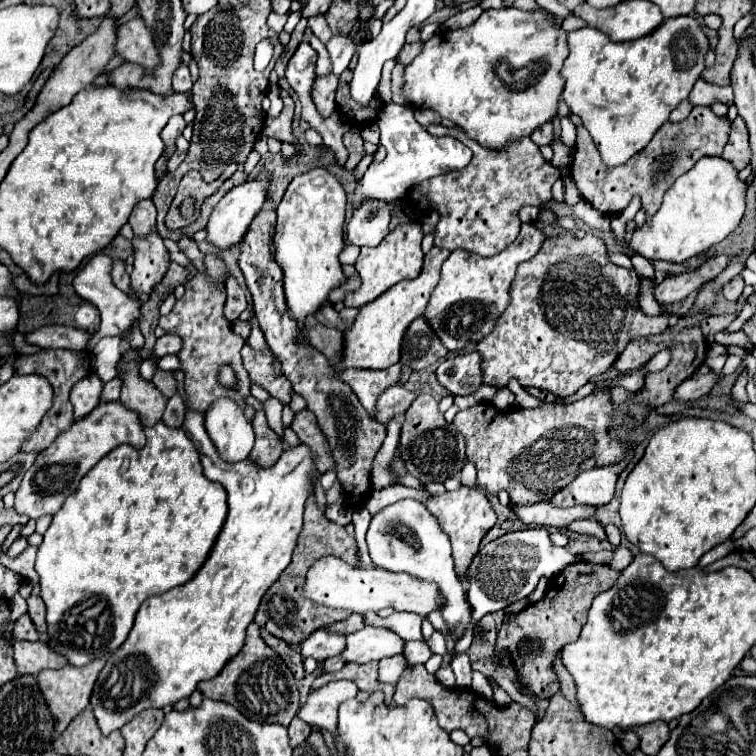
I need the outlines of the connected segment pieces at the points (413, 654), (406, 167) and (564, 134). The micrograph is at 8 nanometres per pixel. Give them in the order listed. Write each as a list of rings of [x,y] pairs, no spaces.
[[[407,642],[403,654],[409,666],[425,664],[429,660],[429,646],[425,642]]]
[[[385,104],[377,116],[375,122],[381,130],[381,146],[385,146],[387,156],[383,162],[373,162],[361,182],[355,186],[353,192],[353,210],[357,210],[365,200],[381,200],[381,202],[393,202],[403,198],[409,186],[419,184],[423,180],[429,180],[433,176],[439,176],[443,172],[465,168],[471,160],[471,150],[463,146],[459,140],[441,136],[431,136],[421,124],[417,124],[413,110],[399,106],[399,104]]]
[[[561,118],[561,142],[569,148],[575,144],[575,126],[569,118]]]

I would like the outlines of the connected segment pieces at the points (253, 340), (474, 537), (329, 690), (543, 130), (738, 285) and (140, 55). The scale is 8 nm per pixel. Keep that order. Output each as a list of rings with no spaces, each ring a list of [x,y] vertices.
[[[251,324],[251,334],[247,338],[247,344],[251,344],[253,350],[265,350],[267,348],[267,342],[265,342],[265,336],[263,336],[259,324]]]
[[[463,486],[459,490],[453,492],[445,492],[441,496],[431,496],[425,502],[427,510],[439,520],[443,532],[449,536],[451,546],[453,546],[453,562],[455,562],[455,572],[461,580],[465,580],[465,572],[469,568],[469,564],[473,562],[477,550],[479,550],[479,542],[483,540],[483,536],[493,528],[493,524],[497,522],[497,514],[491,506],[491,502],[487,500],[487,496],[479,490],[479,488],[469,488]]]
[[[349,680],[329,682],[309,694],[307,704],[299,710],[299,718],[305,720],[309,726],[321,726],[335,734],[339,704],[343,700],[355,698],[357,692],[357,686]]]
[[[551,122],[543,124],[539,130],[535,130],[535,132],[531,134],[531,140],[533,140],[537,146],[551,144],[551,142],[553,142],[553,124],[551,124]]]
[[[735,276],[735,278],[733,278],[729,284],[725,284],[725,286],[723,286],[723,296],[725,296],[727,300],[735,302],[735,300],[741,296],[743,288],[745,288],[745,284],[743,284],[741,276]]]
[[[139,14],[117,28],[115,52],[127,62],[141,64],[149,70],[159,64],[159,52],[153,44],[153,36]]]

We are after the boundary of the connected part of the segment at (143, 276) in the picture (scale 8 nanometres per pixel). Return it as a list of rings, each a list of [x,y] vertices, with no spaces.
[[[153,230],[149,236],[133,238],[133,248],[135,248],[135,264],[131,272],[131,288],[135,300],[139,300],[139,294],[149,294],[157,282],[167,272],[169,262],[169,252],[163,246],[157,230]]]

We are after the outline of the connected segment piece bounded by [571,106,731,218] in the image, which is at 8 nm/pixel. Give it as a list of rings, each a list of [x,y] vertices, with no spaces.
[[[695,106],[687,120],[677,124],[665,122],[649,142],[649,148],[641,150],[637,156],[633,156],[633,160],[627,160],[617,168],[605,168],[587,128],[577,126],[577,146],[575,146],[575,156],[571,164],[571,176],[579,192],[583,194],[583,198],[595,210],[603,214],[615,214],[615,212],[621,212],[631,202],[633,196],[641,196],[643,208],[651,218],[659,210],[665,190],[681,174],[691,170],[695,162],[701,160],[703,156],[721,156],[729,138],[729,130],[731,130],[731,124],[727,118],[715,116],[707,106]]]

